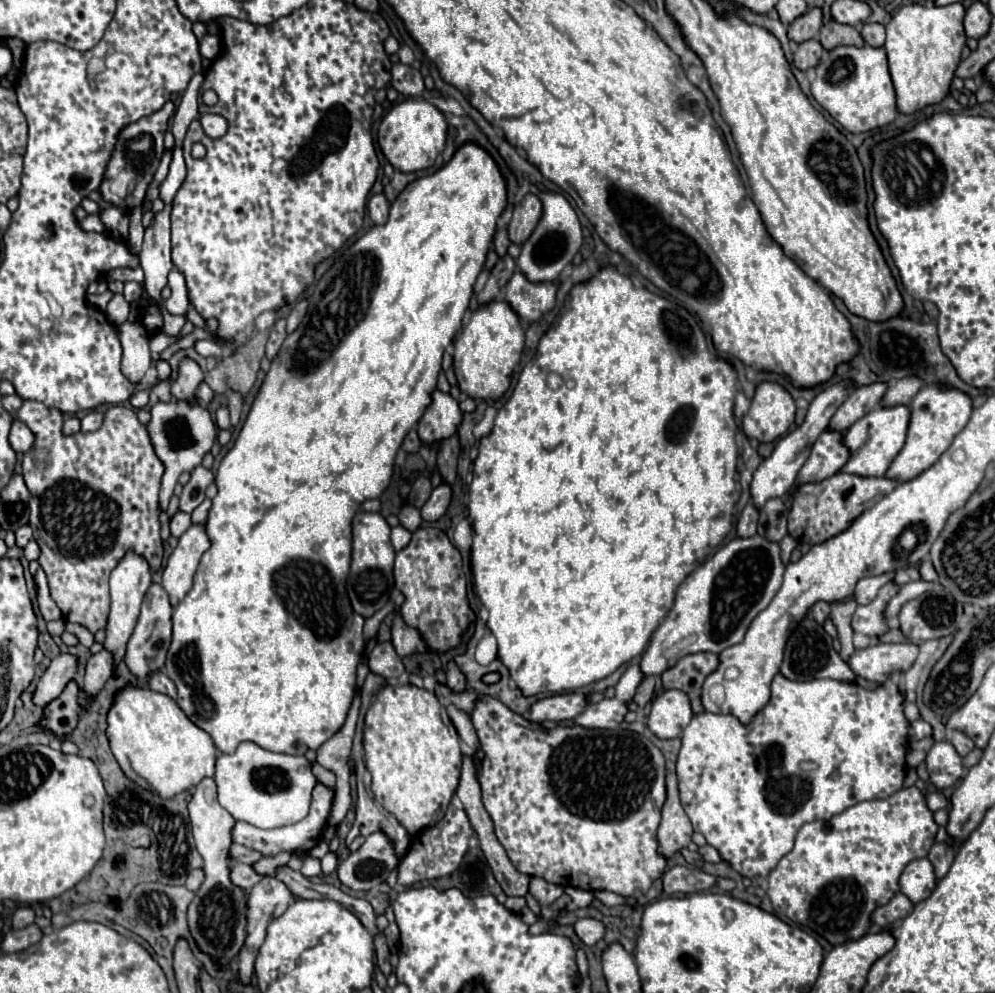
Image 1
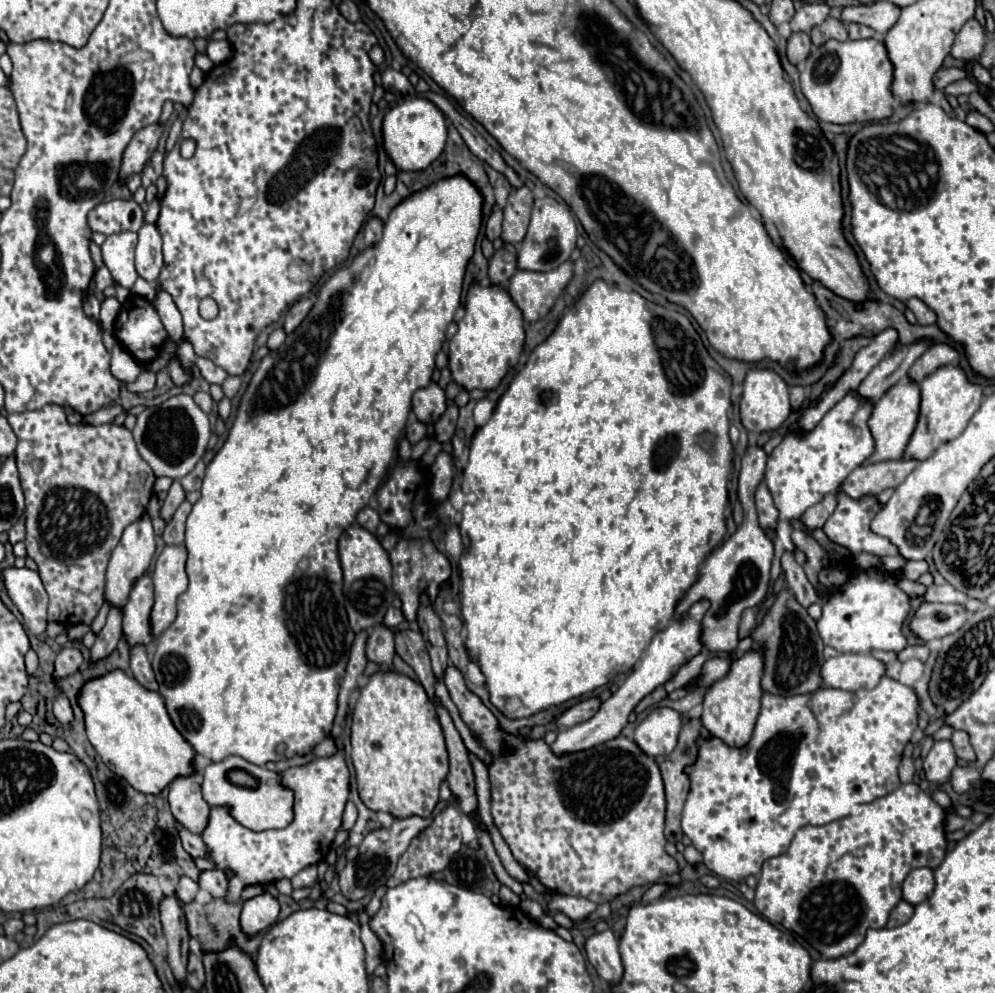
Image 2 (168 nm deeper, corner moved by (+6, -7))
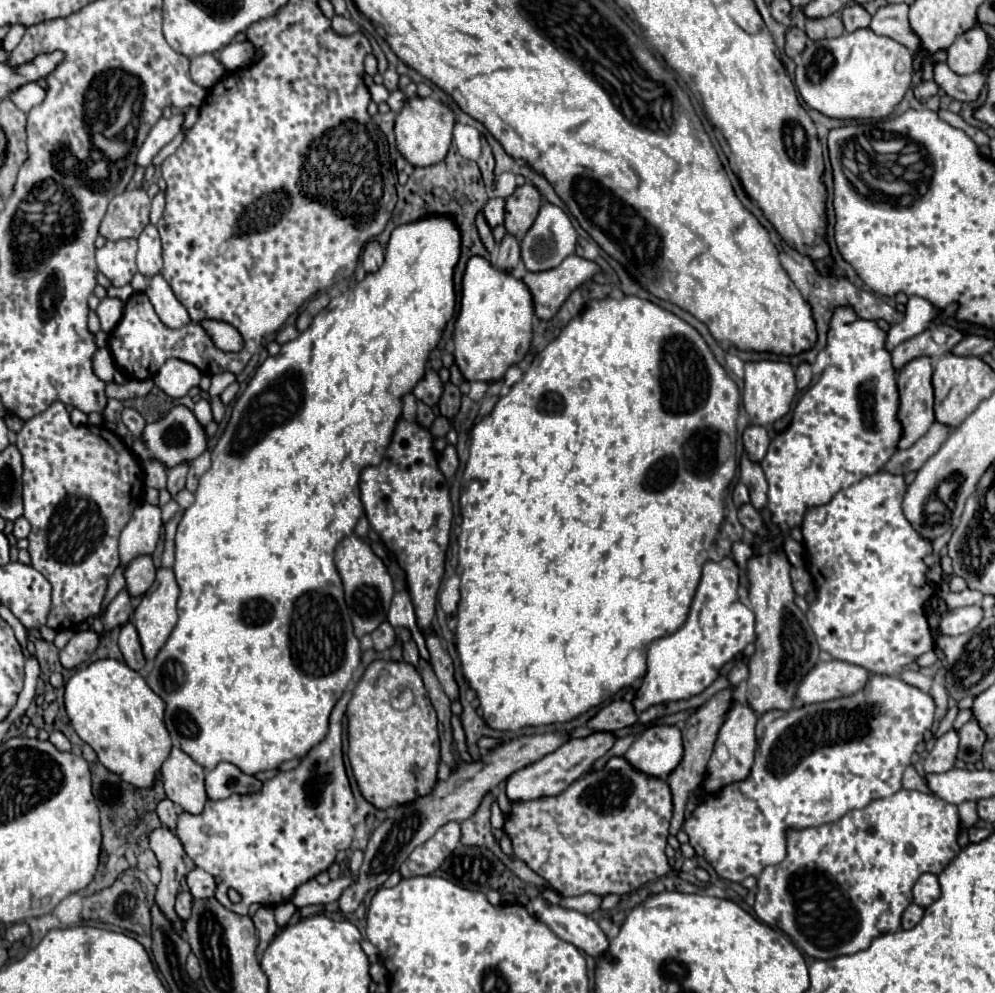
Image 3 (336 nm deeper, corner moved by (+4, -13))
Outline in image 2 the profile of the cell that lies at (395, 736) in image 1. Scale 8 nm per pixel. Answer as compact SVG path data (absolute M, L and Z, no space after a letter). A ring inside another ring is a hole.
M376 672L370 676L368 684L360 690L356 706L352 710L352 764L356 770L358 792L362 802L378 812L390 812L394 818L408 816L430 816L438 800L440 782L448 774L448 754L444 748L444 734L438 724L436 708L428 700L422 684L398 672Z

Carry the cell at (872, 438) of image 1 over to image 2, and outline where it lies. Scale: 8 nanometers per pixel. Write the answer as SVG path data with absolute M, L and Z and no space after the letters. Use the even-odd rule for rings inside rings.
M906 378L892 386L874 406L874 412L868 420L872 436L876 440L876 452L868 460L892 460L892 456L902 456L904 448L916 428L920 414L920 384Z

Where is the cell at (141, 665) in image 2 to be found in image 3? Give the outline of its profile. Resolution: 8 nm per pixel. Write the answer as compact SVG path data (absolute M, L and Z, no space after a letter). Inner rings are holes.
M126 624L120 628L120 638L118 638L118 646L124 654L124 662L132 668L132 670L142 670L146 664L146 658L142 654L142 644L138 642L138 632L132 624Z

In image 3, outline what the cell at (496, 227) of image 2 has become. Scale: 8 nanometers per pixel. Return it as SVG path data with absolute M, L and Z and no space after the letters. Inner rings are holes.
M496 198L496 200L488 200L484 210L482 210L486 222L490 224L490 228L498 226L504 222L504 200L502 198Z

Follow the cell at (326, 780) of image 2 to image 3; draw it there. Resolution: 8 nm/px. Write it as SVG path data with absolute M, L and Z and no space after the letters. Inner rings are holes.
M350 690L332 710L328 736L302 758L298 768L264 782L260 794L232 794L226 800L208 800L202 814L178 814L176 834L196 866L220 878L216 900L224 908L244 916L254 902L282 904L300 884L328 870L338 850L350 848L354 834L350 816L356 802L342 756L342 718L348 702ZM228 888L240 892L240 904L228 900Z

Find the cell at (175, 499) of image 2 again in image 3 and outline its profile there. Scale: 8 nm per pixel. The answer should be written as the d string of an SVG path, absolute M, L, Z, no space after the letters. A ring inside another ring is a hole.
M180 464L180 466L176 466L176 468L172 468L172 470L168 470L168 484L166 484L166 490L172 494L172 498L180 492L180 490L184 490L186 486L186 472L188 472L188 464Z

